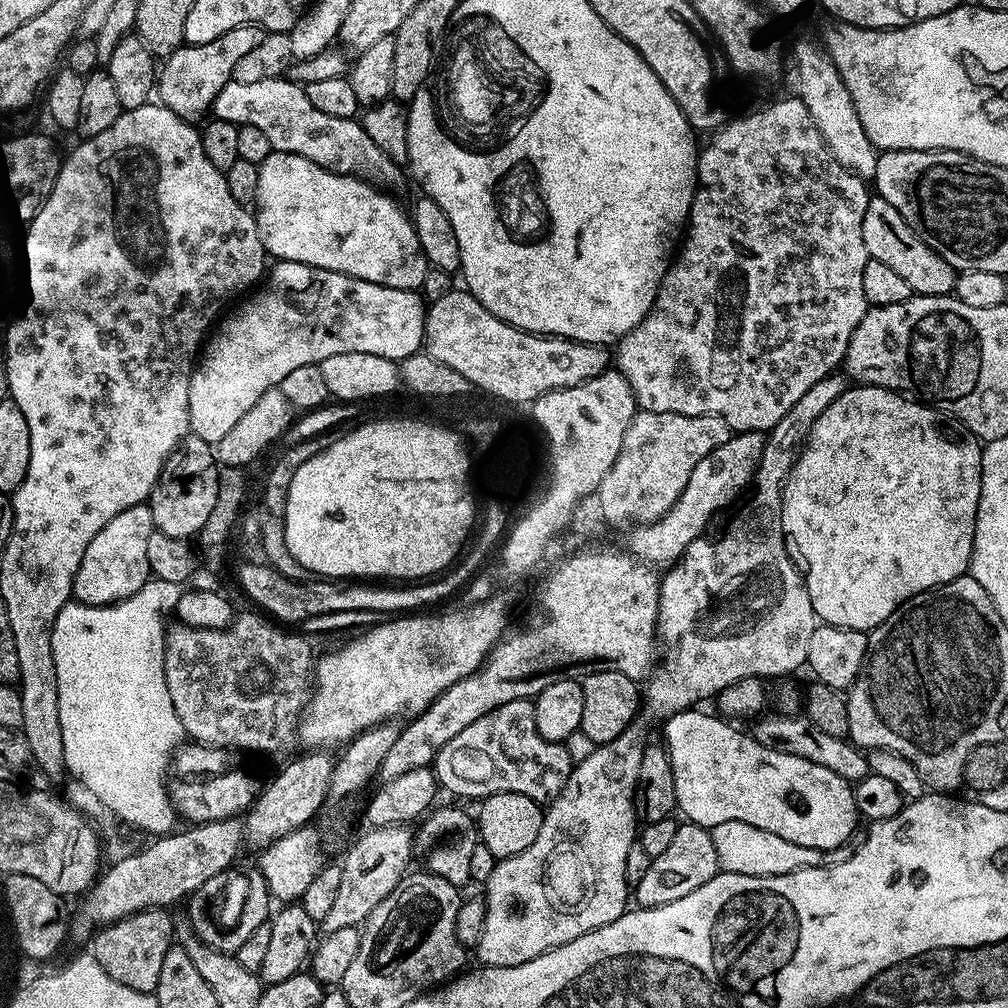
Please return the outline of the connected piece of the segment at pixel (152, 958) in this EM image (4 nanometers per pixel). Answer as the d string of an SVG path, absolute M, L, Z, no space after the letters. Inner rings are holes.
M147 908L125 920L108 924L91 937L90 955L110 978L114 978L114 982L122 982L122 986L130 986L130 990L155 993L158 974L162 974L162 962L174 944L174 919L170 913L163 908Z

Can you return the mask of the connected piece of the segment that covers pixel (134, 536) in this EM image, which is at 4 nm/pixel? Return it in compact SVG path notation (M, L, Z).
M147 503L130 506L130 510L122 510L122 514L114 514L98 534L94 534L90 546L86 546L86 554L82 554L82 562L78 566L78 574L74 574L72 595L81 604L102 606L116 604L134 595L147 584L152 571L146 555L150 534L156 531L154 514Z

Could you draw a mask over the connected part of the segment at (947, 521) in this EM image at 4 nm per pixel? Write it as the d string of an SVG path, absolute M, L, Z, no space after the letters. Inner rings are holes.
M848 386L844 392L834 402L830 402L830 406L826 406L826 410L818 418L818 422L814 422L814 426L808 432L808 438L804 441L803 448L800 449L800 455L796 457L796 465L793 466L792 472L788 479L784 481L782 495L780 498L780 530L784 537L784 550L788 553L793 561L800 563L799 571L802 573L802 583L804 589L808 591L808 597L812 603L812 611L817 621L823 622L829 628L849 628L855 632L867 633L873 628L877 628L879 624L886 619L892 611L903 604L912 596L916 596L919 592L927 592L929 590L939 589L941 586L948 586L951 580L956 580L960 575L969 571L972 562L972 543L974 542L974 530L976 529L976 511L978 510L978 502L980 501L980 454L981 445L975 439L967 438L963 440L956 432L951 432L945 421L941 419L935 408L929 408L928 405L917 402L915 399L909 398L907 395L901 394L891 388L874 388L871 386Z

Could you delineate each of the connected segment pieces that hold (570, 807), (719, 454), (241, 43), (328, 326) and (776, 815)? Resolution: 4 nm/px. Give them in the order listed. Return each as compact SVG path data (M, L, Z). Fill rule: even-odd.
M632 722L629 723L628 727L625 728L624 732L618 738L614 738L608 744L593 747L591 749L593 752L581 764L579 761L573 767L567 782L564 783L564 789L560 791L559 796L547 805L546 811L544 812L544 821L538 830L538 838L534 838L534 842L530 842L530 846L526 846L526 850L522 850L513 856L497 859L493 863L492 873L490 873L482 888L482 891L484 891L484 894L482 894L484 924L480 934L480 941L474 949L475 955L480 955L481 961L479 963L481 965L494 968L509 968L510 966L518 966L522 962L530 962L534 958L538 958L538 954L548 952L552 948L560 948L566 942L574 942L574 938L582 938L582 934L590 934L590 930L598 930L602 926L606 926L624 915L630 904L630 885L628 882L626 862L628 861L630 850L634 846L634 841L638 836L638 821L636 819L636 805L634 801L636 798L638 762L642 762L642 754L644 753L642 743L640 744L640 735L643 732L644 728L642 725Z
M743 432L729 435L727 442L710 450L698 466L690 474L682 494L672 509L653 524L636 526L631 529L628 544L631 555L635 559L649 565L664 564L671 566L679 560L688 549L690 542L701 539L705 535L704 527L712 520L715 512L720 512L740 491L751 485L756 474L756 467L762 458L765 437L759 432Z
M255 24L238 26L234 30L226 30L222 38L214 38L214 42L181 46L163 61L158 72L158 100L174 110L189 122L199 121L199 116L209 115L214 98L218 98L218 90L226 86L232 79L235 64L262 42L265 33Z
M281 260L273 265L263 283L215 325L199 353L198 363L193 367L188 426L191 435L202 438L202 442L207 444L214 446L222 442L226 433L238 423L238 418L242 418L242 414L246 414L246 410L266 394L266 390L278 388L282 378L298 366L319 365L334 354L355 352L378 354L378 358L399 362L424 348L426 304L419 295L408 290L384 288L381 284L347 276L345 272L322 270L302 262Z
M689 710L679 712L671 716L669 720L663 721L664 740L666 745L666 755L668 762L672 767L674 776L674 794L676 795L676 806L679 815L684 815L683 819L689 824L698 824L702 828L711 829L718 826L722 822L730 822L737 820L743 824L769 832L770 834L778 834L778 838L786 838L786 842L794 842L798 846L806 846L807 848L816 848L822 854L828 854L831 848L840 848L852 836L852 831L856 828L856 820L858 821L858 813L856 811L856 803L854 802L854 794L852 793L853 785L849 781L844 780L838 774L834 774L830 770L826 770L826 766L818 766L814 762L810 762L804 758L798 758L794 754L778 754L778 750L766 750L766 746L762 746L758 741L753 740L751 735L744 734L739 736L735 732L731 723L725 722L717 715L711 714L707 716L701 710Z

